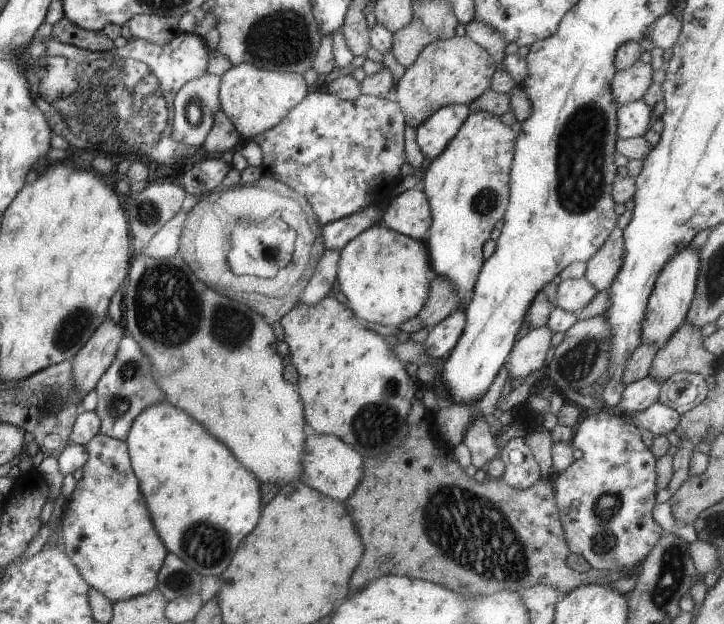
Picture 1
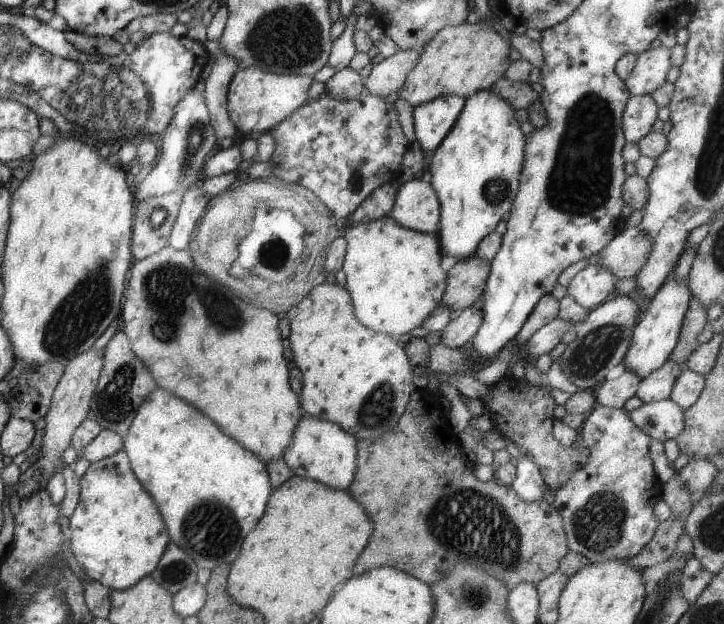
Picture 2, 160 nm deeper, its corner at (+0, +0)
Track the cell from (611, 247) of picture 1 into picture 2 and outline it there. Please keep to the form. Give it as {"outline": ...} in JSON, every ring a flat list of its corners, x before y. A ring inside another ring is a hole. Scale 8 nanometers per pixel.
{"outline":[[637,227,621,229,599,252,597,263,618,279,633,278,646,263,651,241]]}

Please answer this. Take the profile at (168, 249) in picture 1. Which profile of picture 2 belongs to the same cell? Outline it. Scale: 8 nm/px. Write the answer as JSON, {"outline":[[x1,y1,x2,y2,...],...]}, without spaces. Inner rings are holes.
{"outline":[[201,183,189,187,180,200,179,210,170,230,168,244,172,249,181,250,189,246,196,224,202,217,211,197,201,189]]}

